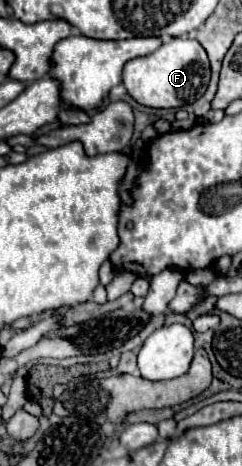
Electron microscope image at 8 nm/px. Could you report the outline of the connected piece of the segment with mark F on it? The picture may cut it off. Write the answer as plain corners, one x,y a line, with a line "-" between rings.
174,37
146,57
136,57
124,65
124,85
130,97
154,109
180,109
198,101
210,81
210,61
196,39

